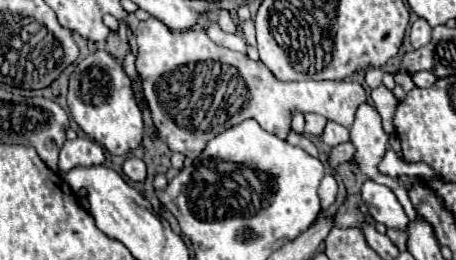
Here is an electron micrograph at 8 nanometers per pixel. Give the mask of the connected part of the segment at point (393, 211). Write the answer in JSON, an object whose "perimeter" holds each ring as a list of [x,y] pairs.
{"perimeter":[[[368,179],[362,185],[362,199],[364,199],[366,207],[370,209],[370,215],[374,221],[384,223],[388,229],[406,231],[406,225],[410,223],[410,219],[404,213],[400,201],[396,199],[396,195],[392,193],[390,187],[378,185]]]}

